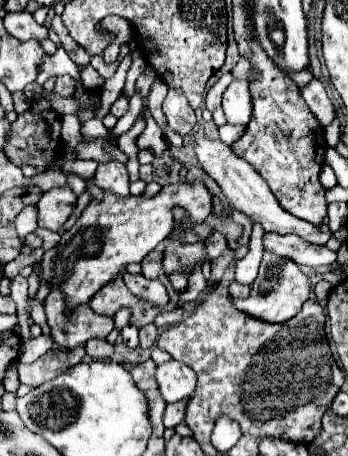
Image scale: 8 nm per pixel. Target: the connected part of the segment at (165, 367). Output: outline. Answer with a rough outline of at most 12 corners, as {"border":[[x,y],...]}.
{"border":[[176,360],[158,366],[166,402],[190,398],[196,372]]}

